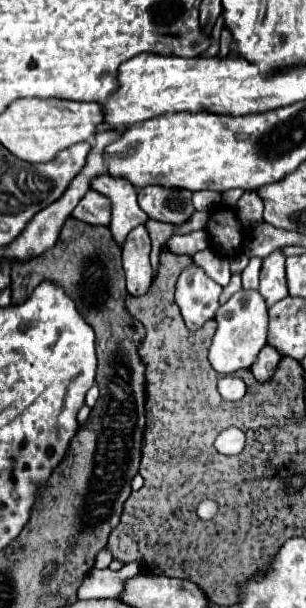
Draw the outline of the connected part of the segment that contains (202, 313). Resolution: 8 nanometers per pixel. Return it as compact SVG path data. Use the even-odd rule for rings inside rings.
M191 264L181 272L177 280L175 302L181 308L181 316L187 328L197 330L207 320L215 318L221 290L223 288L215 280L211 280L197 264Z

